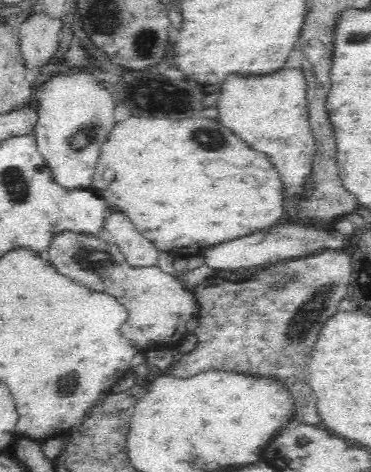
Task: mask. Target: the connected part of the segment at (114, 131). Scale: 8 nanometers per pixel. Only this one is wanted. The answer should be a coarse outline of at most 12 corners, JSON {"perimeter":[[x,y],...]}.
{"perimeter":[[131,116],[90,188],[190,258],[283,212],[263,154],[207,118]]}

